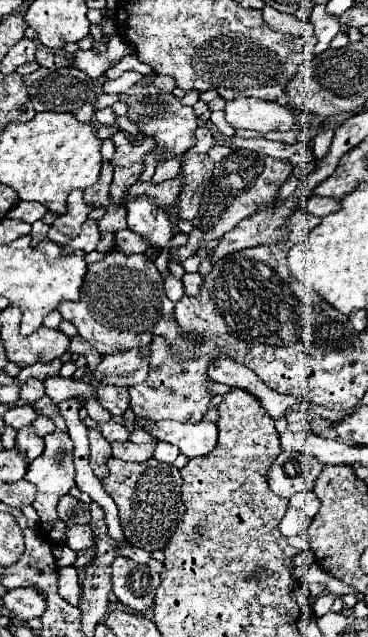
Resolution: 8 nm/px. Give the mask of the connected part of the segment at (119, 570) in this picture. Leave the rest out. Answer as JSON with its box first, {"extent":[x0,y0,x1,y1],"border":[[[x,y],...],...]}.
{"extent":[112,557,160,611],"border":[[[116,557],[112,563],[114,595],[122,605],[132,611],[146,611],[154,603],[156,589],[160,585],[158,573],[148,565],[136,563],[126,557]]]}

